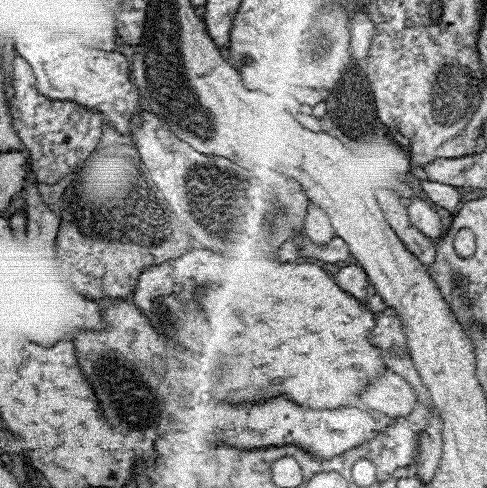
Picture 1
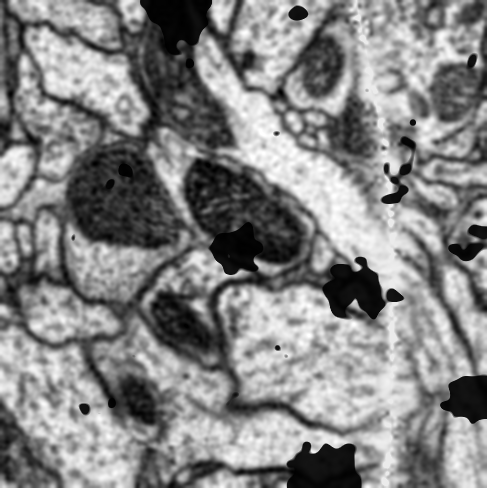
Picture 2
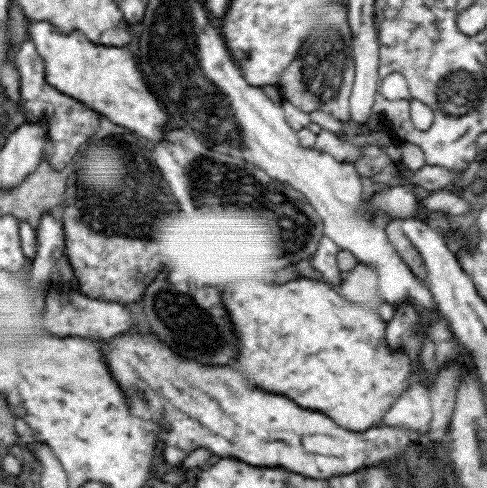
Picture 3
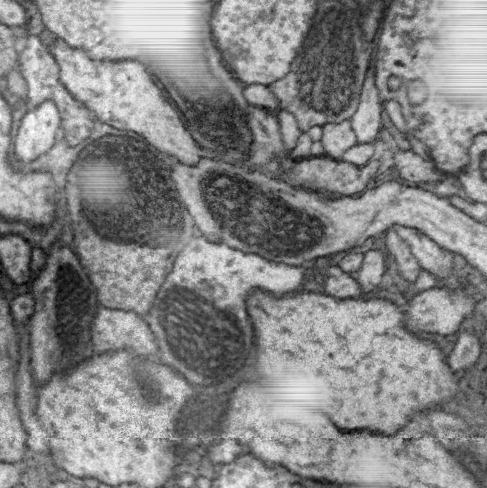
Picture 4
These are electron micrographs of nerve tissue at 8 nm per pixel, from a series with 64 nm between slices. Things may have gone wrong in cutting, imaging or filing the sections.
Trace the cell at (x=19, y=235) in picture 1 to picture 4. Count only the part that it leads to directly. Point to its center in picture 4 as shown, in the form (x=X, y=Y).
(x=37, y=259)

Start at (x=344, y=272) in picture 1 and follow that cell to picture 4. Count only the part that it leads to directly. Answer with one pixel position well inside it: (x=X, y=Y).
(x=374, y=266)

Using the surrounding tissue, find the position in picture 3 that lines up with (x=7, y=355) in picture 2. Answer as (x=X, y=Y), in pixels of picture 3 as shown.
(x=7, y=347)

